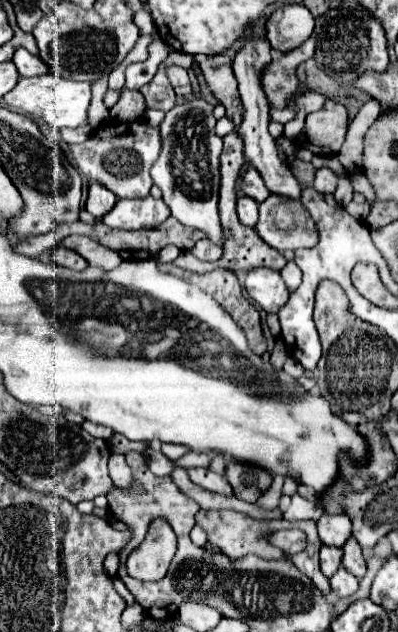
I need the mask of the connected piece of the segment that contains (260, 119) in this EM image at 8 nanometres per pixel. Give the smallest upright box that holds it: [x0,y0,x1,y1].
[234,37,302,201]

